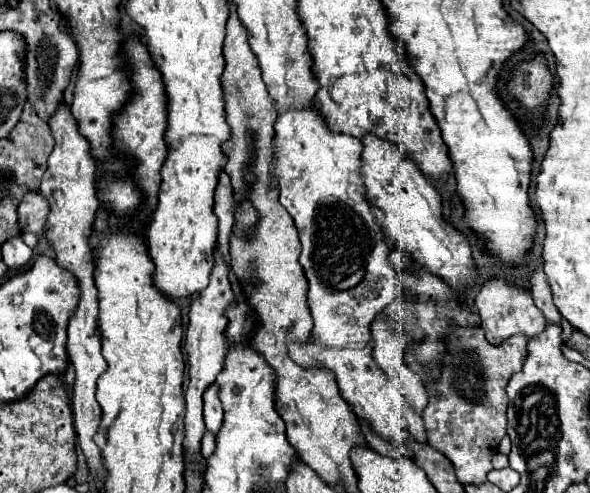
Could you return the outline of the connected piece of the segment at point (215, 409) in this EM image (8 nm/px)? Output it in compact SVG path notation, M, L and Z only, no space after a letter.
M210 385L204 391L204 423L206 423L206 429L210 429L212 433L218 433L222 425L222 403L220 403L218 391L220 391L218 385Z

